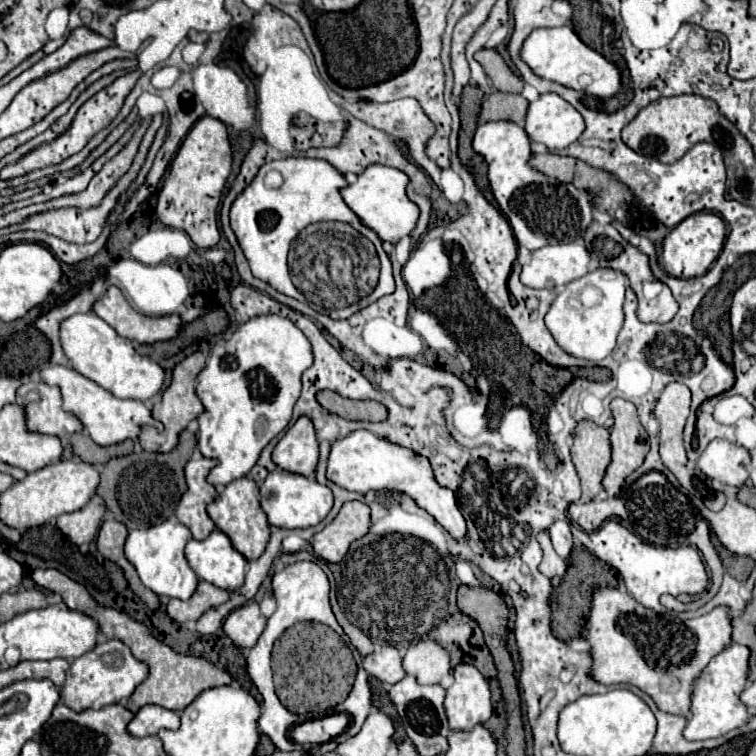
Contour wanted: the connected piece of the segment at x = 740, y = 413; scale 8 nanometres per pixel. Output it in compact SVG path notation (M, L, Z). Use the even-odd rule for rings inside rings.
M742 395L724 397L716 403L716 407L718 407L718 423L734 425L742 417L754 417L754 407Z

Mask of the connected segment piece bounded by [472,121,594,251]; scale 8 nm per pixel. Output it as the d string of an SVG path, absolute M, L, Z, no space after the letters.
M488 121L476 129L474 151L484 155L488 163L488 181L496 203L506 215L514 239L518 245L536 251L544 245L556 243L578 243L582 241L586 227L594 219L592 193L588 189L578 189L572 183L560 183L554 177L540 173L530 165L532 147L524 127L512 121Z

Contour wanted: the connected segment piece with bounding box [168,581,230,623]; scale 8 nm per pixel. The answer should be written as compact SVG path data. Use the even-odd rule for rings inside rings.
M200 581L196 593L188 599L188 601L180 601L180 599L170 599L168 603L168 615L178 621L178 623L186 623L186 621L196 621L200 619L208 609L218 607L222 603L226 603L230 599L228 591L222 591L218 587L214 587L212 583Z

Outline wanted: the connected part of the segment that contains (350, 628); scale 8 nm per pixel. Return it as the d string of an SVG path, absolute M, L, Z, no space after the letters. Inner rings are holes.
M334 601L332 603L332 611L334 611L334 615L336 615L336 619L338 619L338 623L340 623L340 627L344 629L344 633L350 637L350 641L352 641L352 645L360 651L360 655L362 657L366 657L366 655L370 655L372 651L374 651L374 645L372 645L372 641L358 629L358 627L354 627L346 617L344 617L344 613L342 613L342 609L338 607L338 603Z

